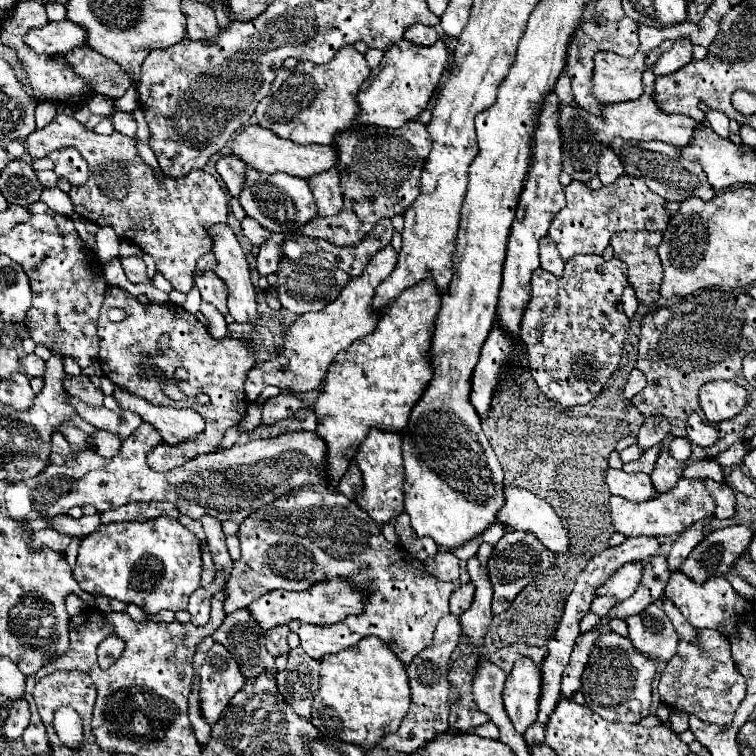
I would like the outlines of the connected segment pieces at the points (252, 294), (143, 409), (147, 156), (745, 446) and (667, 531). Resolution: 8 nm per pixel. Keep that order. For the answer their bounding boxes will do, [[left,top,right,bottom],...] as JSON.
[[208,226,258,324],[114,388,204,446],[138,142,164,178],[712,442,750,468],[610,480,714,536]]

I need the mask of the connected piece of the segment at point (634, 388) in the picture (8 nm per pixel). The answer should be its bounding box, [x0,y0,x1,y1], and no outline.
[624,368,646,398]

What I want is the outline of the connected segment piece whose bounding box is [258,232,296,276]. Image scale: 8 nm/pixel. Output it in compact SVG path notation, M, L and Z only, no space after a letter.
M296 232L292 234L272 234L270 240L266 240L262 246L260 246L260 252L258 252L258 272L260 276L266 276L266 274L276 274L278 272L278 262L282 260L282 242L292 236L296 238Z

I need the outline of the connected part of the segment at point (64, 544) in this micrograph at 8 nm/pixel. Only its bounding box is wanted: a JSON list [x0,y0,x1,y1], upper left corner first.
[34,528,74,552]

